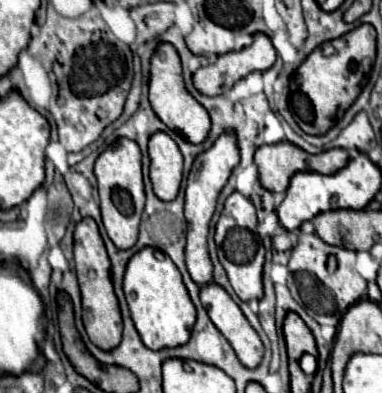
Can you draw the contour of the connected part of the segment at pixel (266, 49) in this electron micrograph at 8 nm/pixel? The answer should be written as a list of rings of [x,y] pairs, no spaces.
[[[254,34],[254,42],[238,52],[228,52],[218,56],[210,66],[202,66],[194,74],[194,86],[206,96],[220,96],[228,92],[238,80],[248,74],[272,68],[276,62],[276,50],[266,34]]]

